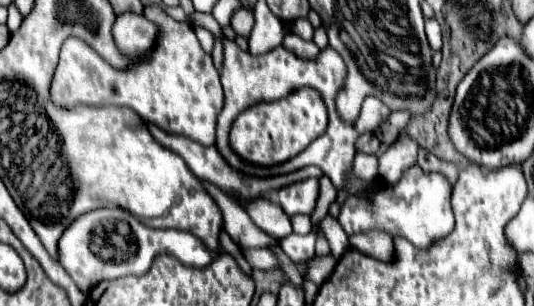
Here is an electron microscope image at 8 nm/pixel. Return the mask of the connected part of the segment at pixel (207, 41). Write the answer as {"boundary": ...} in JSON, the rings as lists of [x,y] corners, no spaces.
{"boundary":[[[196,27],[194,31],[196,31],[196,35],[198,35],[200,43],[202,43],[202,49],[204,49],[206,53],[212,53],[212,47],[214,47],[214,35],[212,35],[210,31],[206,31],[206,29],[200,29],[200,27]]]}

